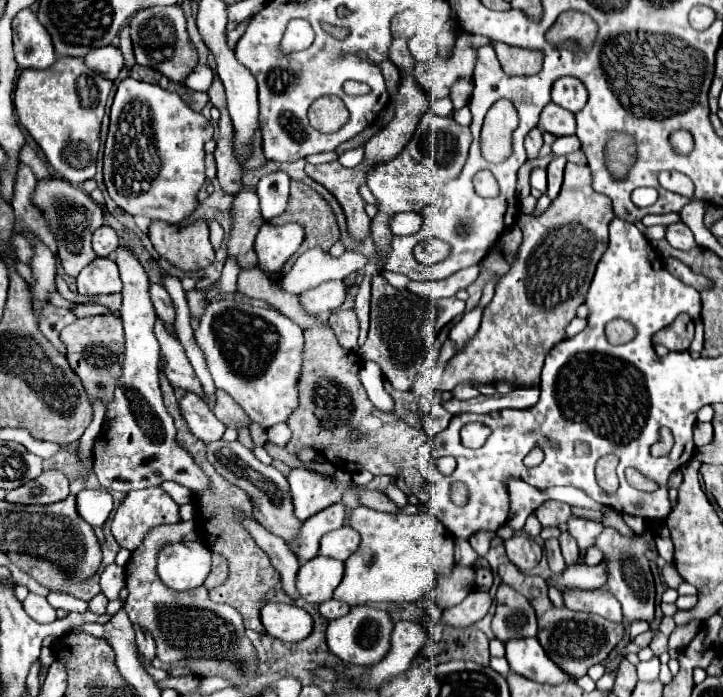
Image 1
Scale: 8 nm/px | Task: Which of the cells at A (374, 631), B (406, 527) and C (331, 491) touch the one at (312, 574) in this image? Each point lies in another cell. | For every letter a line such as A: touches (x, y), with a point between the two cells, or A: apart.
A: apart
B: touches (340, 581)
C: apart

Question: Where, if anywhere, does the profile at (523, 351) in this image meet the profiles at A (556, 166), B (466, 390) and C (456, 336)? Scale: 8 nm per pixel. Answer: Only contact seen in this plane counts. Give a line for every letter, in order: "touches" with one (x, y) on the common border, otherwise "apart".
A: touches (562, 182)
B: touches (460, 384)
C: touches (475, 332)

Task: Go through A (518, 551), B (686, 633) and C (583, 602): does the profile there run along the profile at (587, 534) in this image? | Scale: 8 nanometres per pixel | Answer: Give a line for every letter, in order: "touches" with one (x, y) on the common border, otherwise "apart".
A: apart
B: apart
C: apart

